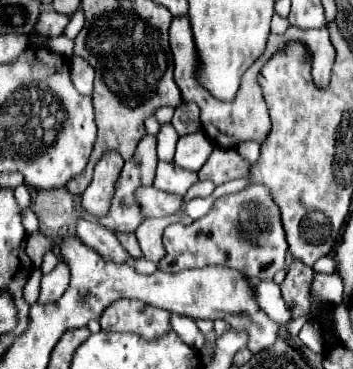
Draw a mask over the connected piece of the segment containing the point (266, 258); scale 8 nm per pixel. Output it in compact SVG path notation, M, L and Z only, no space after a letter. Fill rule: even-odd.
M247 184L243 190L235 194L217 198L211 212L189 226L179 222L167 226L163 234L163 244L167 256L159 262L159 270L181 272L187 268L205 268L219 264L243 270L243 274L247 274L251 280L273 278L275 272L285 268L285 256L287 256L287 240L279 208L271 196L271 190L263 184ZM257 206L269 208L265 220L257 218L257 210L261 210ZM241 212L243 212L243 232L239 230Z

